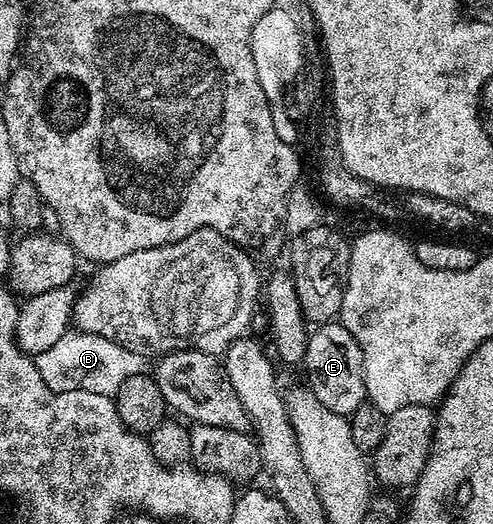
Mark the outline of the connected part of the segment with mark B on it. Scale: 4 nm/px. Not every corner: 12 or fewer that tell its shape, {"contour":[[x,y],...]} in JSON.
{"contour":[[68,330],[33,359],[54,392],[114,397],[140,351]]}

